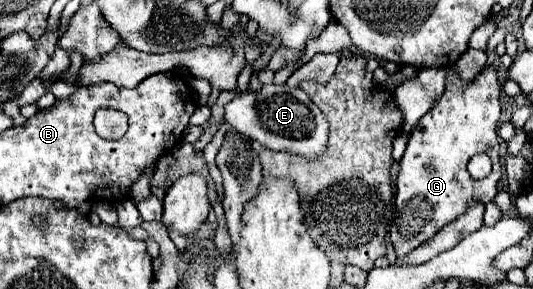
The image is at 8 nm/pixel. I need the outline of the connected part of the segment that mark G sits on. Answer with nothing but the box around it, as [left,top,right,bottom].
[389,64,501,258]

